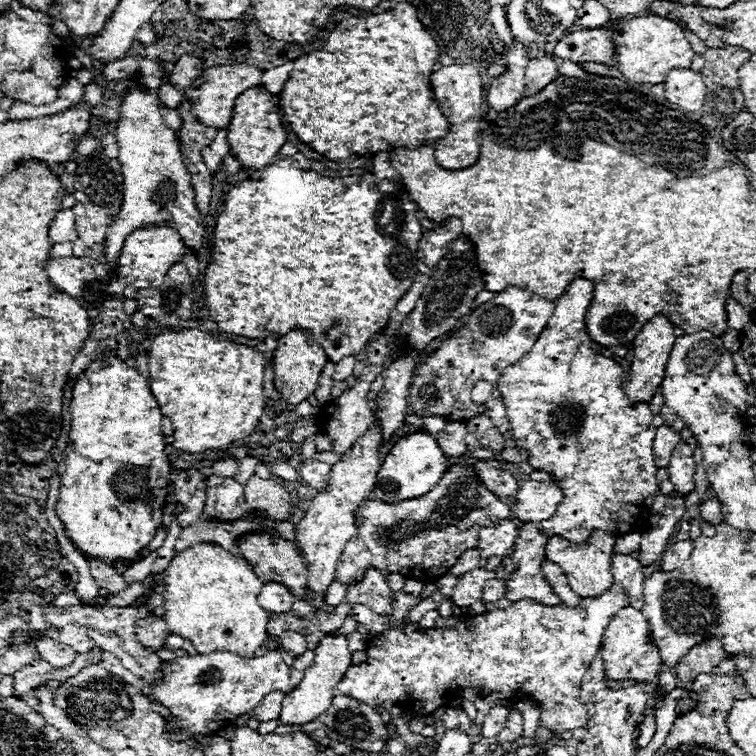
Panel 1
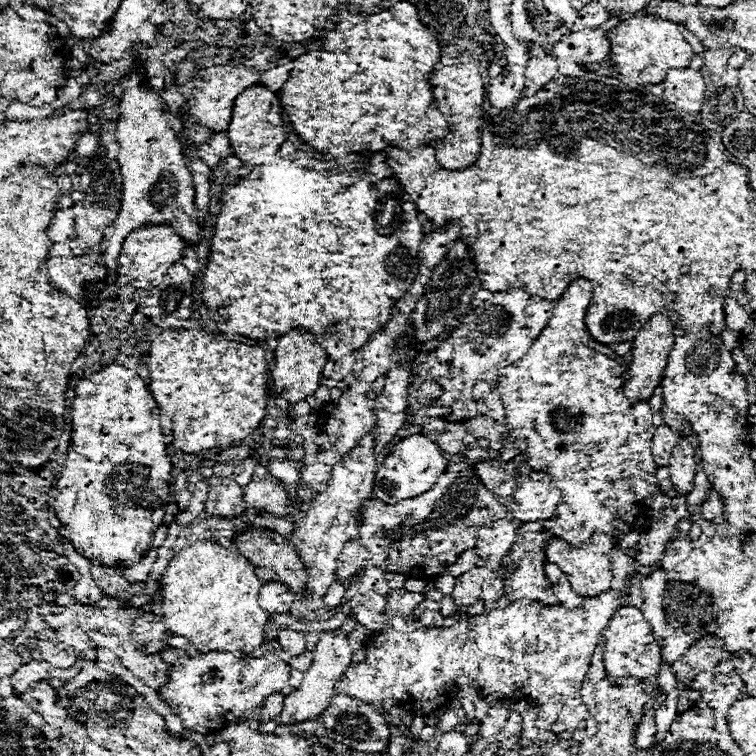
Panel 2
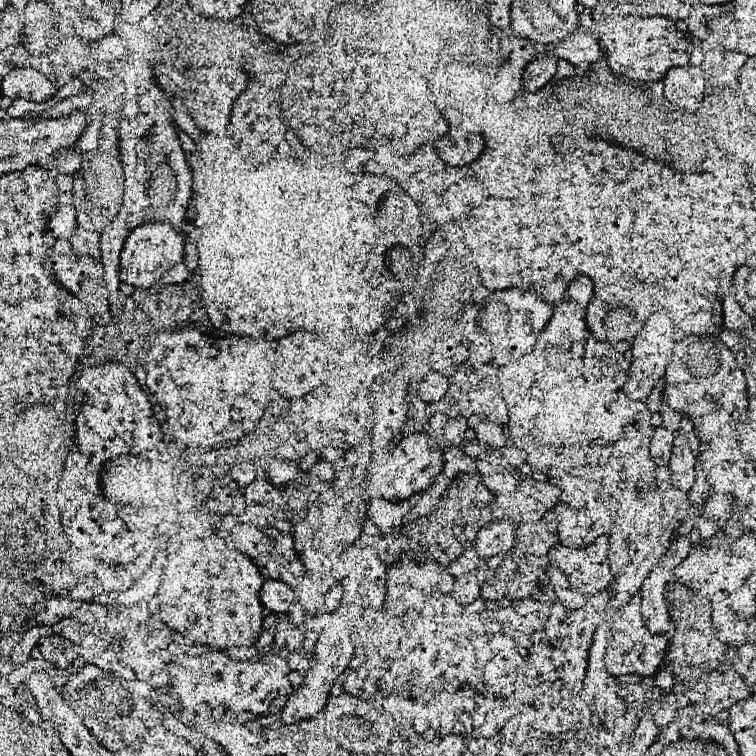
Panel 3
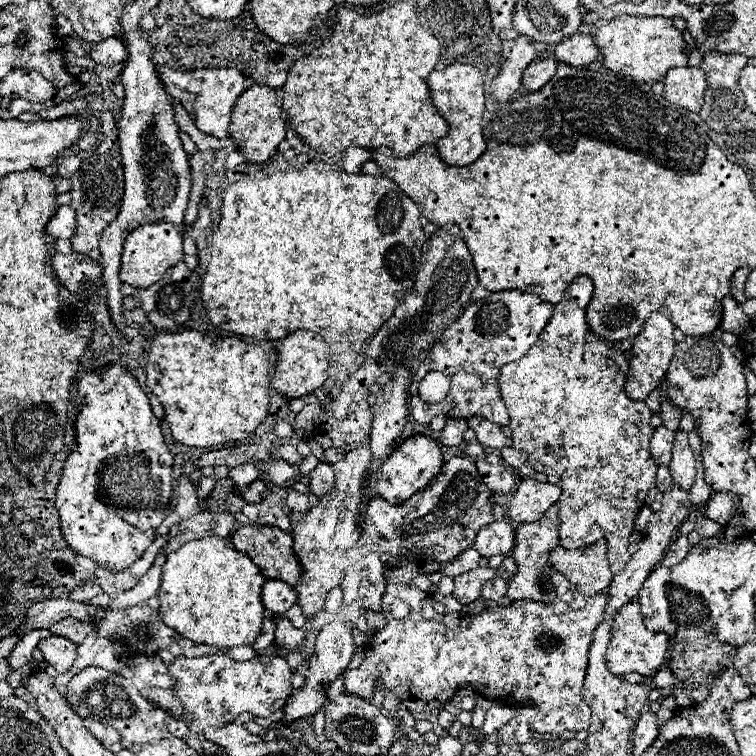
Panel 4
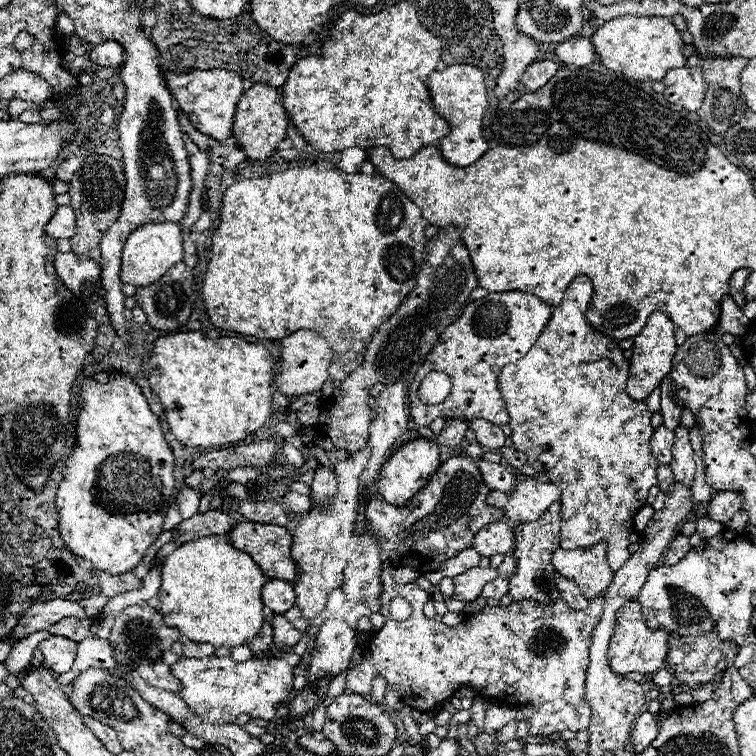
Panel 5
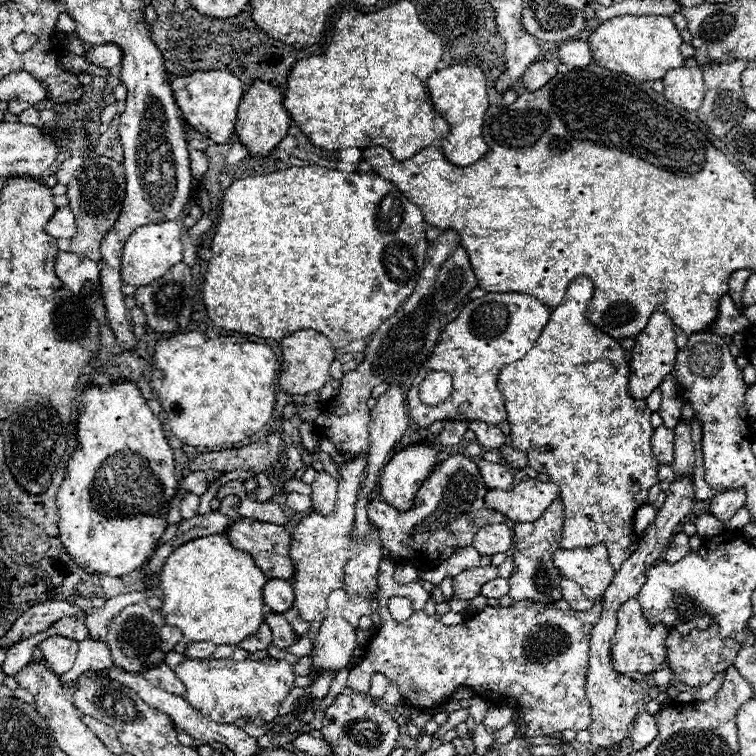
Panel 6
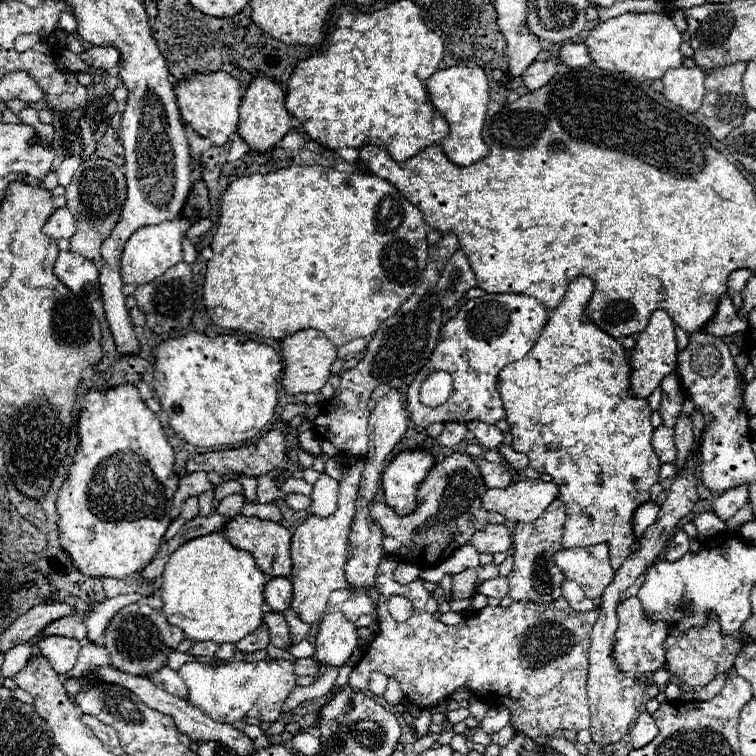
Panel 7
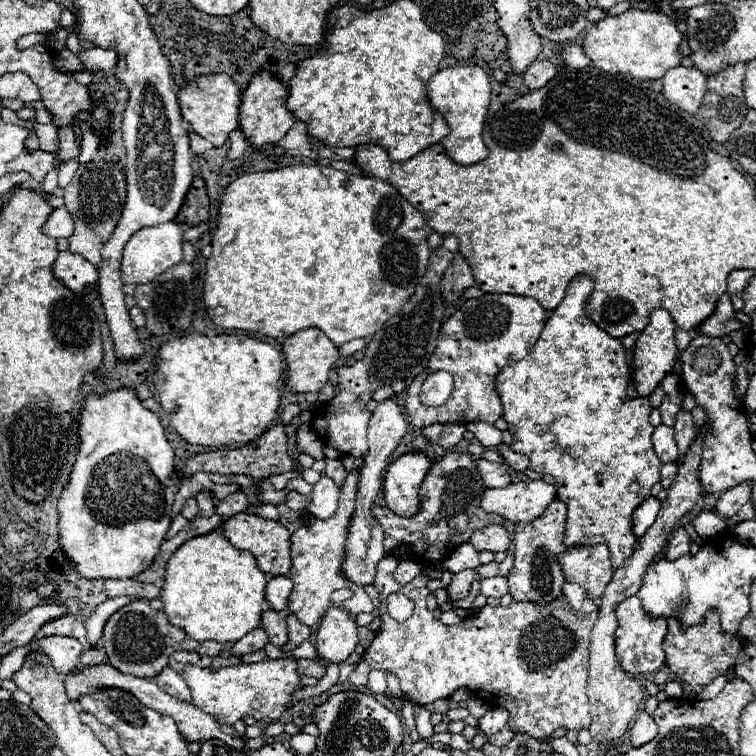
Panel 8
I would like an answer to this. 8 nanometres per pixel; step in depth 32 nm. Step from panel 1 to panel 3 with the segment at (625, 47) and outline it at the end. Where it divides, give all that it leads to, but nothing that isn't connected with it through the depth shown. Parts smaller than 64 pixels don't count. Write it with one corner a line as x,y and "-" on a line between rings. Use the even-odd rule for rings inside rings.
628,16
614,24
600,28
606,44
606,60
612,70
624,72
628,78
638,82
660,82
670,68
688,66
690,44
678,26
666,18
640,18

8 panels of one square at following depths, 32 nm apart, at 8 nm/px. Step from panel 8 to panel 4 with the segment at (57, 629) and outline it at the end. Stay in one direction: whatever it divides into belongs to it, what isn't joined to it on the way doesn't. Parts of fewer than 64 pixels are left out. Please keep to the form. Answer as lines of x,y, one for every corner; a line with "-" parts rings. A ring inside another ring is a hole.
68,618
68,620
62,620
62,622
54,624
54,626
50,628
50,632
52,632
54,636
62,636
62,638
72,640
72,642
76,642
76,644
78,644
78,642
84,642
84,638
86,638
86,630
84,630
82,622
76,620
76,618

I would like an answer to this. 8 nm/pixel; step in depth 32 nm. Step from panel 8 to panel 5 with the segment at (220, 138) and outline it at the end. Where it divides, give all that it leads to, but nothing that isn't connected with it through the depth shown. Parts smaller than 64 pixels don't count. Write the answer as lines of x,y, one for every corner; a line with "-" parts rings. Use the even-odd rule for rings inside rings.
164,70
164,82
170,90
170,94
176,98
178,96
178,106
188,114
192,126
218,140
224,142
232,136
232,118
234,118
234,110
236,104
240,100
240,94
244,92
244,84
242,78
236,72
228,72
228,70
192,70
188,74
176,74
170,70

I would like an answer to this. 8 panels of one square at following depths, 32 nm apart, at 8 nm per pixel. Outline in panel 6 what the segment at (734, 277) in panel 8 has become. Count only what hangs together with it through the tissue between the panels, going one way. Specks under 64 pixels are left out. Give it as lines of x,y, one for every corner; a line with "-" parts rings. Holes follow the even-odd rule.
738,270
738,272
734,272
732,276
730,276
730,280
728,280
728,296
734,300
734,304
736,304
736,308
744,308
744,302
742,302
742,288
744,288
744,284
746,284
746,280
750,278
750,274
752,274
752,270

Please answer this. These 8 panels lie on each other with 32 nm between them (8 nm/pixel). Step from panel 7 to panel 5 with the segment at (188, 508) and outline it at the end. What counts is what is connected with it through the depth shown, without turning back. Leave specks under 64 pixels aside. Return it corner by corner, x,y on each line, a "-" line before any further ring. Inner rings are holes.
192,488
178,490
178,512
184,520
198,514
198,504
200,504
200,496

